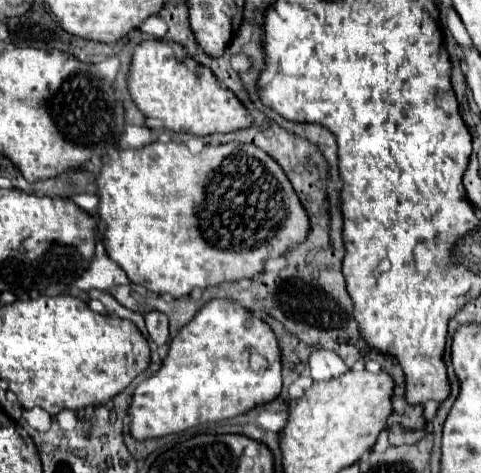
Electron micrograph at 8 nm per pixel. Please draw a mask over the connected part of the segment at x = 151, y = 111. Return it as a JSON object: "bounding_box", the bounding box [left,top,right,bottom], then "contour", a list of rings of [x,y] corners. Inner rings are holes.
{"bounding_box":[128,40,254,136],"contour":[[[144,40],[134,50],[128,74],[128,88],[136,106],[150,118],[164,120],[166,130],[208,136],[216,132],[234,132],[254,124],[254,118],[236,98],[236,94],[218,84],[214,72],[186,54],[170,40]]]}

